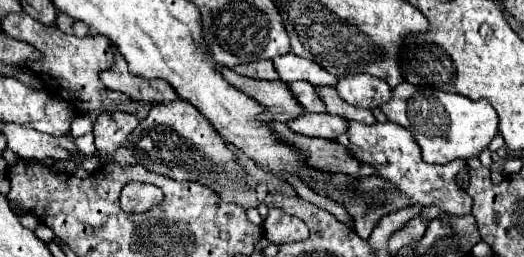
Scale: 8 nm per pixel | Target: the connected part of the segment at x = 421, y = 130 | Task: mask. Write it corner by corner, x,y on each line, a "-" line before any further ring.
400,83
392,91
392,99
380,109
392,123
402,125
414,135
416,143
422,149
424,161
434,165
446,165
454,159
478,157
498,135
498,115
494,107
484,99
470,101
468,97
456,93

